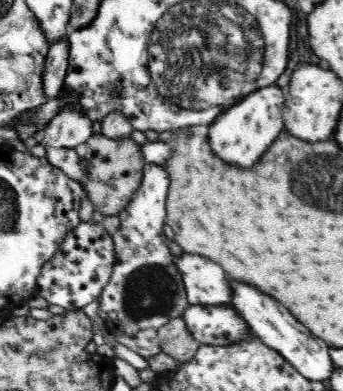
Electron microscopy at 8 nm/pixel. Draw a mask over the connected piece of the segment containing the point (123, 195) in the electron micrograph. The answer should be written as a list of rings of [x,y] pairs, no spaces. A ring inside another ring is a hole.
[[[93,132],[90,137],[88,137],[88,141],[84,143],[84,146],[80,150],[81,155],[81,163],[86,163],[86,167],[88,172],[84,172],[84,179],[80,179],[80,185],[82,186],[82,189],[84,189],[84,195],[88,196],[89,199],[93,203],[93,209],[96,211],[99,211],[100,213],[107,215],[119,215],[119,213],[132,201],[133,195],[136,193],[136,190],[140,187],[142,178],[143,178],[143,167],[145,166],[145,161],[143,160],[142,154],[141,154],[141,146],[136,144],[134,141],[130,140],[130,135],[128,137],[124,137],[124,139],[108,139],[103,133],[101,132]]]

